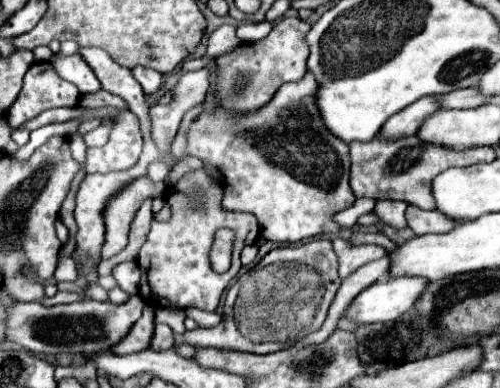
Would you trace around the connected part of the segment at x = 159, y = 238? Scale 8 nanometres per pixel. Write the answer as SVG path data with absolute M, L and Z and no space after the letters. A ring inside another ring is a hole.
M191 171L185 177L181 177L177 183L187 183L187 193L183 191L173 191L167 197L167 203L171 207L171 219L169 221L153 221L149 237L145 245L139 251L137 263L143 271L143 279L139 283L139 295L143 297L145 303L157 305L157 307L197 307L205 311L215 311L221 299L221 293L225 287L231 283L231 279L239 273L242 264L239 263L239 255L247 243L255 243L259 235L259 227L253 215L249 213L233 213L225 211L221 207L221 197L223 197L223 187L211 183L209 175L205 171ZM197 185L201 187L201 197L205 199L205 207L191 207L191 197L193 191L191 187ZM191 207L191 209L189 209ZM227 227L235 232L235 241L233 245L233 261L229 271L225 273L215 273L209 263L209 251L211 243L215 241L215 233Z

